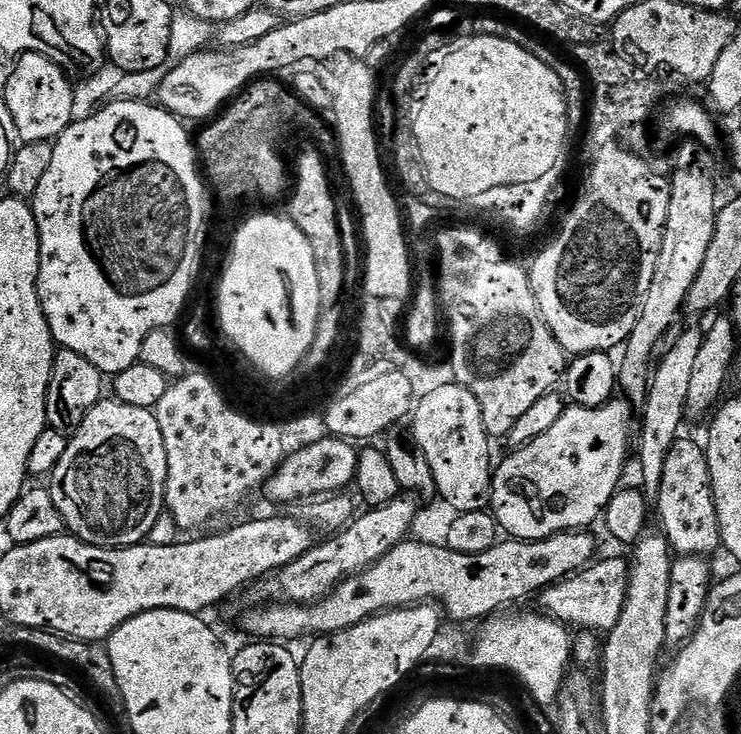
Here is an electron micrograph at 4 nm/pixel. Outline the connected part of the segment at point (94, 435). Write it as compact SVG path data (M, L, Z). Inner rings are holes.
M102 398L88 411L79 430L71 433L66 446L66 454L62 454L58 466L52 471L50 491L54 498L54 506L64 520L65 529L71 535L77 536L82 542L93 544L99 548L129 548L131 544L143 544L147 541L150 530L154 527L154 522L158 521L158 516L166 509L164 491L166 490L167 477L166 442L162 442L162 429L158 427L158 418L155 411L142 406L126 406L121 400L115 398Z

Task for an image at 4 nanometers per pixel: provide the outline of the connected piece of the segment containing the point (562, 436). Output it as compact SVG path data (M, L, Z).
M613 398L597 408L568 406L546 434L538 434L534 442L509 451L509 456L497 463L492 473L490 511L501 533L514 540L548 540L560 532L591 529L591 524L603 517L610 498L621 487L628 456L630 460L628 431L634 428L632 412L633 405L623 398Z

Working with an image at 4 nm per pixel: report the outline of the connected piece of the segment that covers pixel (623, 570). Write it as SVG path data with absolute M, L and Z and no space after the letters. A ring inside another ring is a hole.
M620 556L597 559L587 568L581 568L580 571L565 576L563 580L551 584L539 593L539 611L569 629L607 634L614 630L614 626L618 626L618 618L626 602L629 567L629 561L625 557L624 560Z

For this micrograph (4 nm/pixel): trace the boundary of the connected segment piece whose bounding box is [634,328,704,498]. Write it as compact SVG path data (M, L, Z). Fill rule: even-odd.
M688 328L673 344L668 353L659 357L655 365L652 379L648 386L648 401L642 405L644 417L639 417L638 432L640 428L640 445L635 445L634 456L640 459L639 487L645 497L655 498L662 486L662 473L666 466L666 458L670 455L670 446L681 435L680 427L688 416L686 410L686 397L690 387L692 368L695 365L696 355L702 347L704 332L701 329Z

